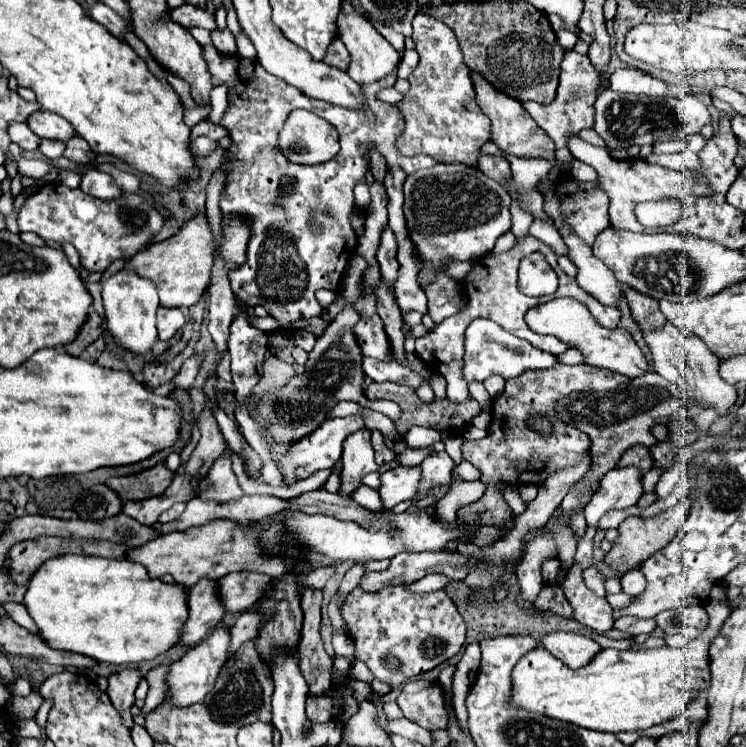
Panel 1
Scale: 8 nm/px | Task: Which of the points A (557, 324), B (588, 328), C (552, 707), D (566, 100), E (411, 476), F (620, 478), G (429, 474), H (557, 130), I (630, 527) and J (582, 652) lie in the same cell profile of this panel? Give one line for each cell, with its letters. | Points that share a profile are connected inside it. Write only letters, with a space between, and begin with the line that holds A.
A B
C
D H
E
F
G
I
J

